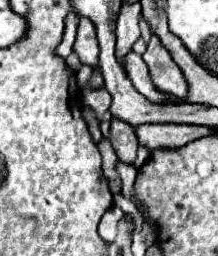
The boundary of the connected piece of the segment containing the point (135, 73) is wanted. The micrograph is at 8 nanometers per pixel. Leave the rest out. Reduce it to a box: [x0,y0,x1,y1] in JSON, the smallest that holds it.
[122,50,172,104]

